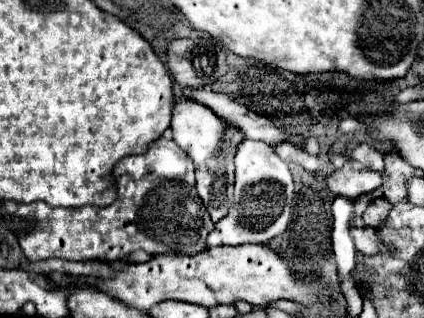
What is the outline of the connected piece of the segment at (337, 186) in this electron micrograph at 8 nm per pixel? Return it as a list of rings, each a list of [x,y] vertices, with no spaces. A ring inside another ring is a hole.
[[[347,161],[341,169],[333,171],[327,177],[327,189],[335,197],[357,199],[363,193],[377,189],[383,183],[383,177],[369,169],[359,169],[357,161]]]

